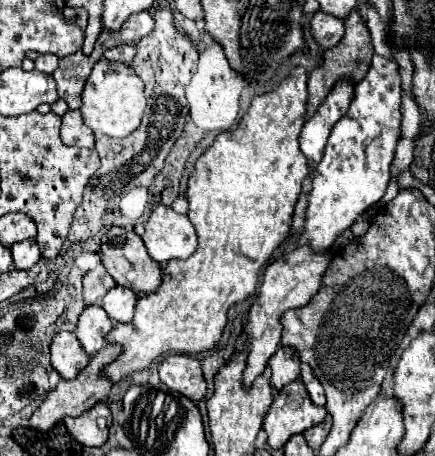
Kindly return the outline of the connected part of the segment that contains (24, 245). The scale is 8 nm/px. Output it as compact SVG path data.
M24 240L20 244L14 244L10 250L12 250L14 266L18 270L28 270L28 268L32 268L32 264L36 264L42 258L38 244L34 240Z

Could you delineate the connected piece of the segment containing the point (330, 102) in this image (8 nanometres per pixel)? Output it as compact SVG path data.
M346 80L338 82L332 94L328 94L328 98L324 100L324 104L320 104L318 112L304 124L300 132L300 150L308 158L312 170L322 160L330 130L348 110L352 96L354 96L354 86Z

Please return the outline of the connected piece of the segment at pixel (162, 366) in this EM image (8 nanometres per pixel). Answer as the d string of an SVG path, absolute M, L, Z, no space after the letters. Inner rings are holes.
M166 356L158 364L158 374L170 390L180 392L194 402L200 402L206 394L206 380L202 376L200 362L190 356Z

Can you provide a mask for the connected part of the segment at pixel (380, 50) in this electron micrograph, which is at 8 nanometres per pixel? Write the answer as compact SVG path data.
M370 4L364 8L364 14L366 14L366 20L368 20L366 24L368 24L368 30L370 30L376 54L394 60L390 49L386 48L386 44L384 44L384 26L382 26L384 22L382 22L382 18L378 16L378 12L374 12L374 8Z

